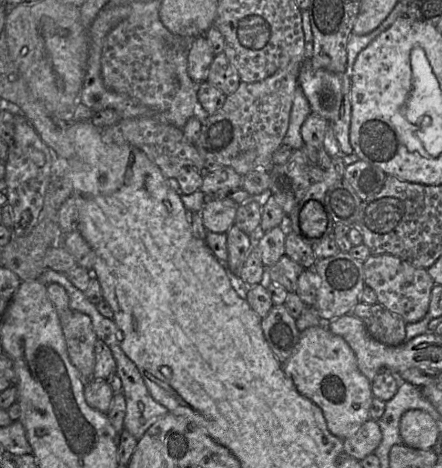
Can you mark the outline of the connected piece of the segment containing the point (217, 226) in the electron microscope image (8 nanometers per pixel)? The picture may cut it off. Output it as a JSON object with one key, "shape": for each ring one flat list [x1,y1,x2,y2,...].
{"shape":[[229,196,205,203,201,214,206,231,227,233,235,224,238,206]]}

